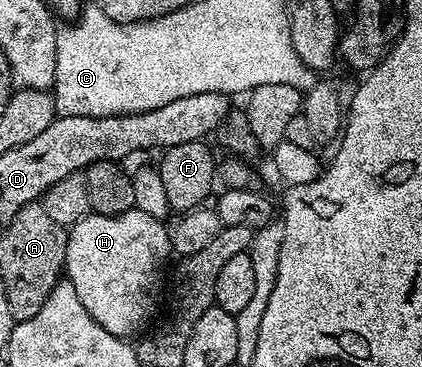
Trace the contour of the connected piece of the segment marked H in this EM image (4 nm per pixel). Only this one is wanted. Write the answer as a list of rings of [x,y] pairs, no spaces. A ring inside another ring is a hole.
[[[133,207],[116,216],[92,214],[70,225],[66,279],[77,290],[81,306],[109,334],[131,338],[134,332],[142,333],[148,327],[159,295],[165,292],[167,259],[173,256],[171,233],[165,224],[162,219]]]

